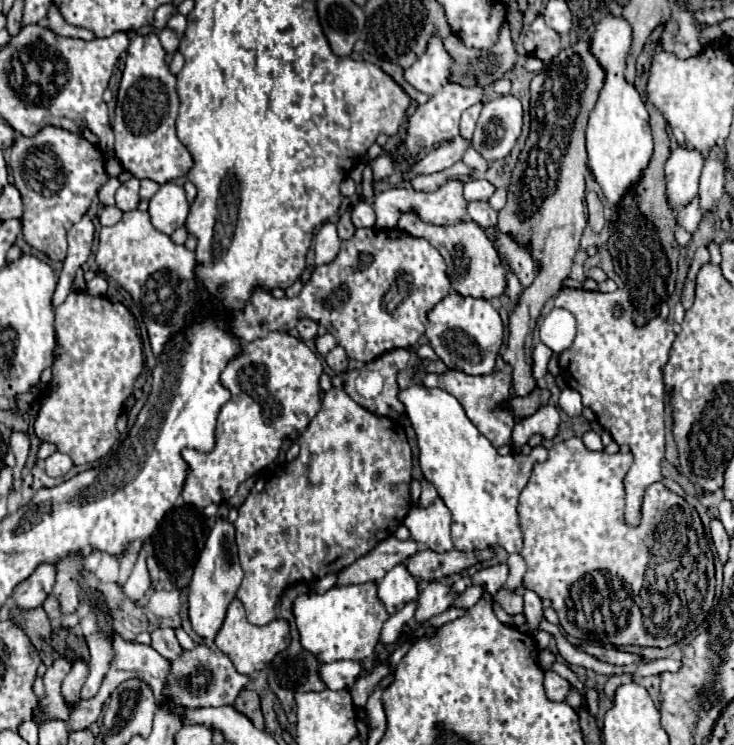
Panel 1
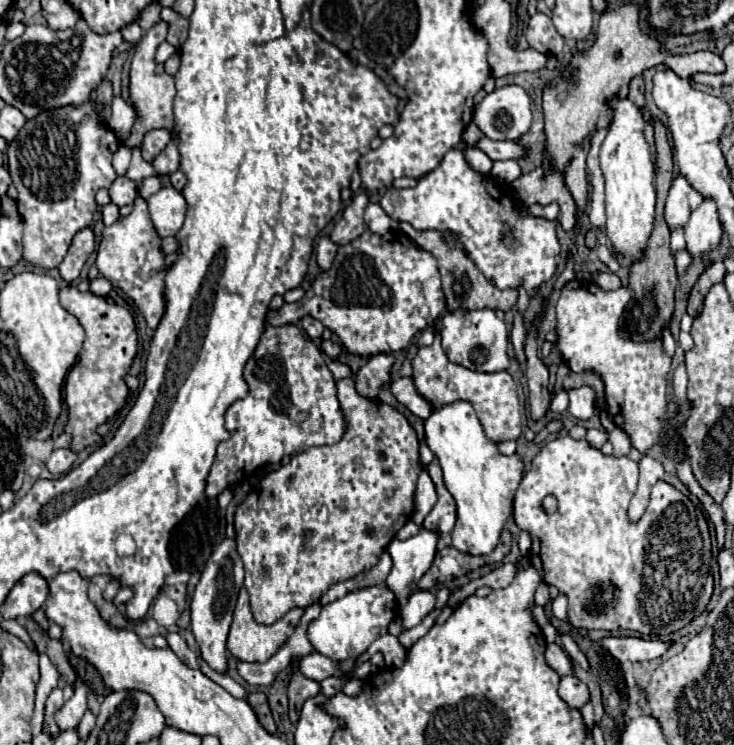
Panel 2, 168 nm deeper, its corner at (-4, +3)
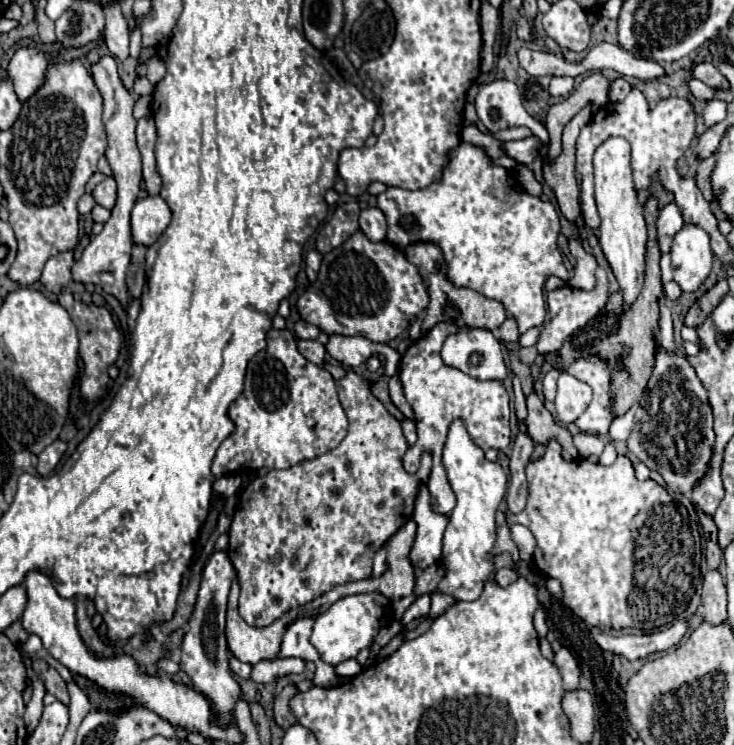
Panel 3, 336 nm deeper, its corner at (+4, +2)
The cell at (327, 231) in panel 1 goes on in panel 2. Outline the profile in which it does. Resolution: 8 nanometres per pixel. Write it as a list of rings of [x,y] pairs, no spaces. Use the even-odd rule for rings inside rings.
[[[322,236],[322,238],[318,240],[318,246],[316,246],[316,258],[318,258],[320,270],[328,270],[328,268],[330,268],[330,264],[332,264],[336,252],[338,252],[338,244],[330,242],[328,236]]]

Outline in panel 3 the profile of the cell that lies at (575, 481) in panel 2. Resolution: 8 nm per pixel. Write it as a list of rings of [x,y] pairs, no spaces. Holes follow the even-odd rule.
[[[556,441],[546,445],[542,459],[528,463],[526,477],[530,483],[528,505],[522,513],[510,515],[508,521],[526,525],[532,531],[536,539],[536,567],[540,573],[562,583],[562,603],[568,609],[572,609],[582,621],[602,631],[618,631],[630,627],[630,619],[634,619],[636,629],[652,631],[672,623],[684,613],[696,591],[696,585],[700,583],[700,551],[694,551],[690,525],[684,521],[678,503],[662,485],[652,479],[638,481],[630,459],[622,455],[610,467],[590,463],[588,459],[564,461]],[[638,563],[658,563],[658,601],[652,579],[650,585],[644,585],[648,583],[646,579],[638,579]]]

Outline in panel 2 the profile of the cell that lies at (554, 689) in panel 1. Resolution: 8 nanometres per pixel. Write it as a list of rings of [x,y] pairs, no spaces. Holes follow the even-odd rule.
[[[566,676],[560,678],[560,686],[558,686],[558,696],[570,706],[570,708],[582,708],[584,702],[590,698],[588,686],[584,682],[580,682],[576,676]]]

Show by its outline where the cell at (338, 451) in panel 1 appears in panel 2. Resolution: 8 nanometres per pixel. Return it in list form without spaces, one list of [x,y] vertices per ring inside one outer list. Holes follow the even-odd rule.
[[[344,378],[336,386],[338,386],[338,402],[340,402],[340,408],[342,408],[342,414],[344,414],[344,422],[346,422],[346,430],[344,430],[344,436],[340,438],[340,442],[330,444],[330,446],[314,446],[314,448],[308,448],[308,450],[296,454],[292,458],[292,462],[288,462],[286,466],[280,466],[278,470],[270,472],[260,482],[258,490],[250,492],[246,496],[246,500],[236,510],[236,520],[234,520],[234,526],[236,526],[236,544],[238,544],[238,552],[240,552],[244,568],[246,568],[246,582],[244,582],[244,586],[248,590],[248,594],[250,594],[250,608],[252,608],[254,620],[258,624],[274,624],[288,610],[292,610],[292,608],[306,608],[312,602],[320,600],[320,596],[332,584],[348,580],[348,578],[360,574],[364,570],[370,570],[378,562],[380,554],[390,544],[390,540],[396,536],[396,532],[412,518],[412,498],[414,498],[414,490],[416,490],[416,478],[420,474],[418,438],[416,438],[414,428],[408,424],[408,420],[396,408],[392,408],[388,404],[382,404],[382,402],[376,402],[376,400],[362,398],[356,392],[356,388],[354,388],[354,378]]]

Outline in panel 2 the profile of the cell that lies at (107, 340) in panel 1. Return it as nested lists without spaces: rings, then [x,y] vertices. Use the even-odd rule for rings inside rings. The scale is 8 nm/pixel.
[[[68,284],[60,290],[60,304],[78,318],[86,332],[78,362],[68,372],[64,384],[64,402],[68,414],[64,432],[72,436],[70,448],[78,454],[102,440],[98,426],[112,418],[126,404],[128,386],[124,376],[130,374],[130,366],[138,352],[138,332],[132,314],[124,306],[110,304],[92,292],[80,292],[74,284]]]

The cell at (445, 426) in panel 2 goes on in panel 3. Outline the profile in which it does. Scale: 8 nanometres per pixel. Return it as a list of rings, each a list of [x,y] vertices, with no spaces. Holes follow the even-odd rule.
[[[460,419],[450,425],[444,445],[444,465],[450,485],[456,493],[456,507],[450,513],[448,527],[444,531],[444,549],[440,563],[446,567],[438,591],[452,595],[456,601],[474,601],[482,595],[482,587],[492,567],[492,547],[496,539],[494,513],[506,493],[506,473],[498,463],[484,459],[484,451],[470,439]]]

